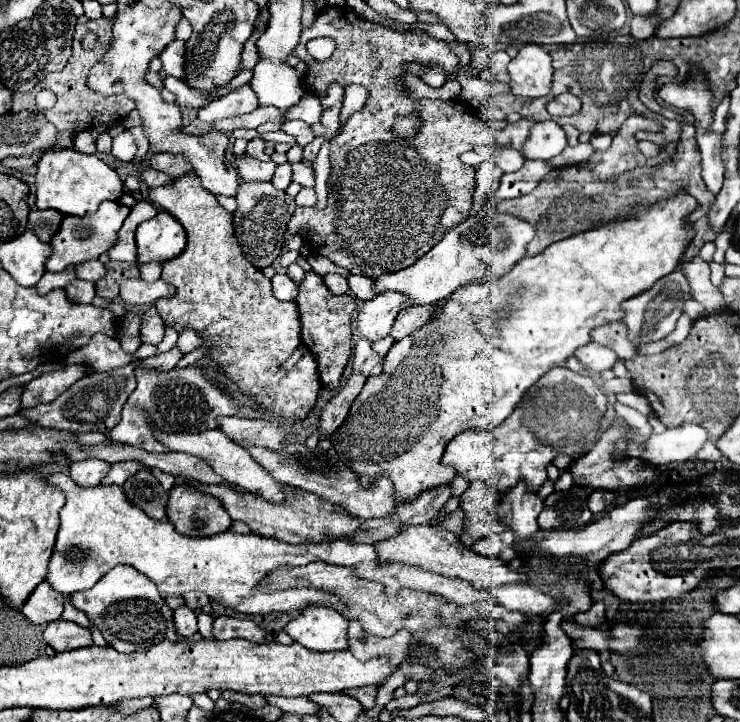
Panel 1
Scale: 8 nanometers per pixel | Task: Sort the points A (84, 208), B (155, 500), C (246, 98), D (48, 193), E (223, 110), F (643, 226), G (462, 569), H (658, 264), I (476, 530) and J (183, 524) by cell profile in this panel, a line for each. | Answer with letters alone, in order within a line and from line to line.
A D
B
C E
F H
G
I
J

